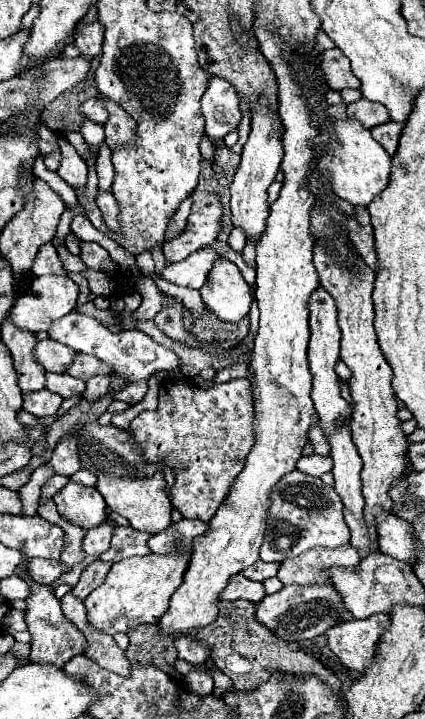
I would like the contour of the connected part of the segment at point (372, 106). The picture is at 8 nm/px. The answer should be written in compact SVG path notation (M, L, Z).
M361 98L353 104L347 106L347 116L359 120L365 128L373 128L377 124L385 124L389 122L389 112L387 108L383 108L379 102L371 102L367 98Z

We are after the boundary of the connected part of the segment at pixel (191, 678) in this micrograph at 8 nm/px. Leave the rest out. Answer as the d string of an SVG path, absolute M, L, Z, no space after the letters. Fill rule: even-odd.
M193 670L193 672L189 672L187 676L183 676L183 682L185 682L185 686L193 692L193 694L197 694L197 696L205 696L205 694L211 694L213 692L213 678L207 674L207 672L203 672L203 670Z

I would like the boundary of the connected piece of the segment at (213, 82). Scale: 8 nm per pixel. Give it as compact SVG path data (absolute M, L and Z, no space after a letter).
M211 76L209 88L201 98L201 110L207 120L205 134L209 138L223 138L227 132L237 130L241 122L239 96L235 88L219 76Z

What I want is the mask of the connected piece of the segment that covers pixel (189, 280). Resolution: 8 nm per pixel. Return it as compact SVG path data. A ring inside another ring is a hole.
M201 248L195 254L189 254L183 262L167 264L161 272L161 278L165 278L171 284L177 284L177 286L201 288L217 258L221 258L221 256L215 250Z

